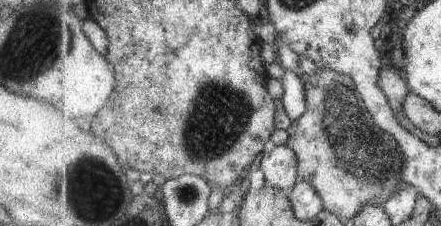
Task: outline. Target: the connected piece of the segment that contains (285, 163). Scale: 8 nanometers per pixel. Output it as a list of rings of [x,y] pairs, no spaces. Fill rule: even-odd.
[[[287,142],[267,147],[259,168],[265,175],[266,183],[289,193],[299,181],[297,154]]]

